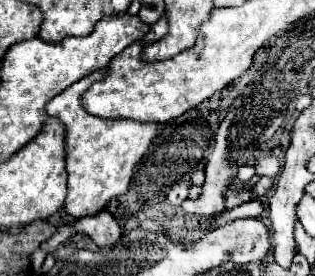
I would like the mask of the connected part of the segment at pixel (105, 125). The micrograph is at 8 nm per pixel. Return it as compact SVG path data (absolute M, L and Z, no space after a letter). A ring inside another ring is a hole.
M107 70L101 74L93 74L93 78L85 78L85 82L77 82L77 86L69 86L65 94L53 98L45 112L65 124L65 160L67 160L67 198L63 210L73 218L83 218L97 214L111 198L123 196L129 188L133 168L147 152L153 136L157 134L157 124L141 124L133 120L107 120L93 118L85 114L81 106L81 94L89 84L101 80Z

